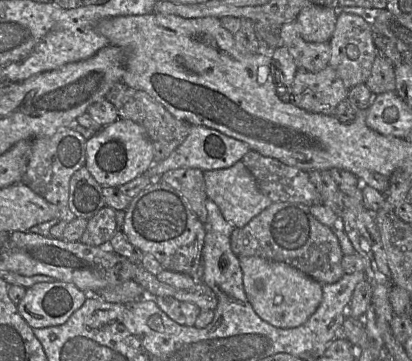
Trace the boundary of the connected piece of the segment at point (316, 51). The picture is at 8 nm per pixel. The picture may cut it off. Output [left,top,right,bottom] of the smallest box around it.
[280,20,329,73]

